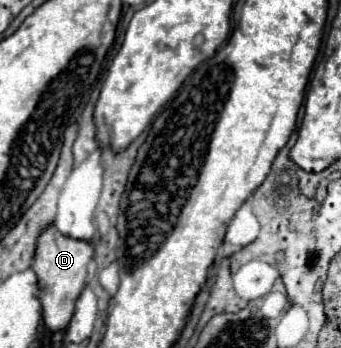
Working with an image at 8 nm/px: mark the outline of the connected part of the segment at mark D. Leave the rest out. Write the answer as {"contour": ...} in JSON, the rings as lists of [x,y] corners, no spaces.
{"contour":[[[47,225],[43,233],[37,237],[37,251],[33,261],[33,271],[39,277],[39,299],[43,305],[43,321],[49,331],[65,329],[73,317],[75,301],[85,287],[87,281],[87,265],[95,253],[91,241],[73,239],[55,229],[55,225]]]}

